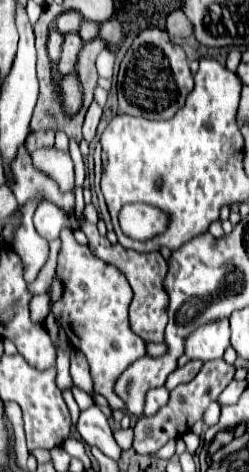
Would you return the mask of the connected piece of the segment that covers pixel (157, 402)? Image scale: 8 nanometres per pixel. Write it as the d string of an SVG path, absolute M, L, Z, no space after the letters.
M155 388L147 392L147 402L145 402L145 414L153 416L159 412L159 408L169 400L167 388Z

